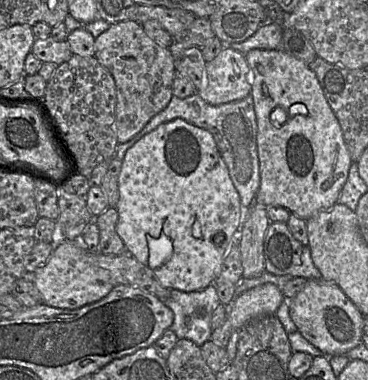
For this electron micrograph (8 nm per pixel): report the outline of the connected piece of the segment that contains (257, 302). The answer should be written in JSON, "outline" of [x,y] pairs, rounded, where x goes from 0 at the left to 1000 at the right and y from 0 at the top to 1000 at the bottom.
{"outline":[[[726,742],[685,755],[617,805],[617,837],[636,868],[652,868],[679,842],[723,829],[750,829],[774,779],[747,747]]]}

